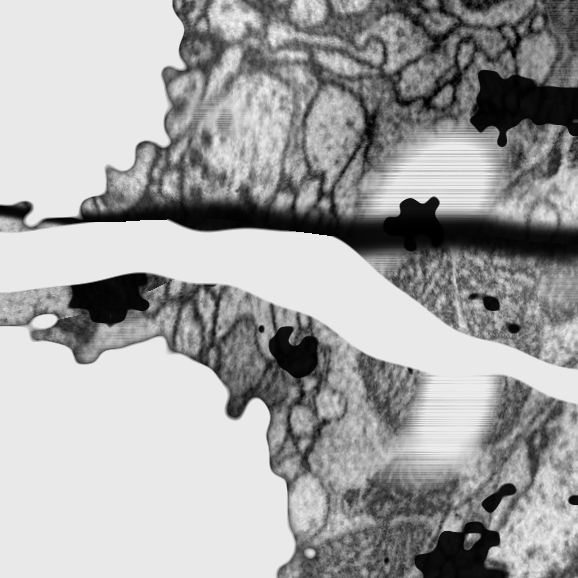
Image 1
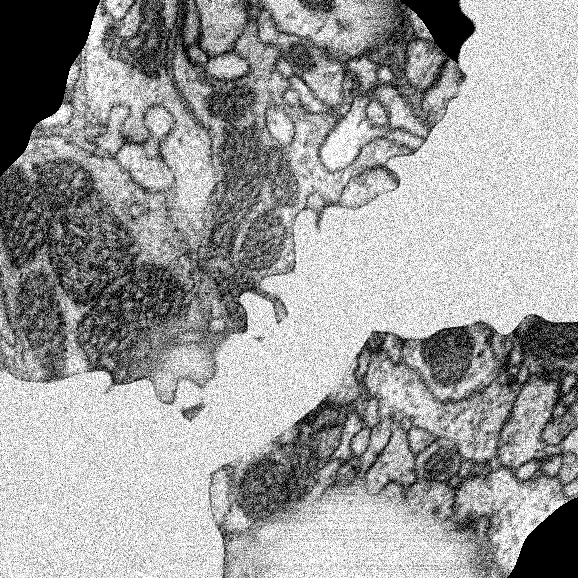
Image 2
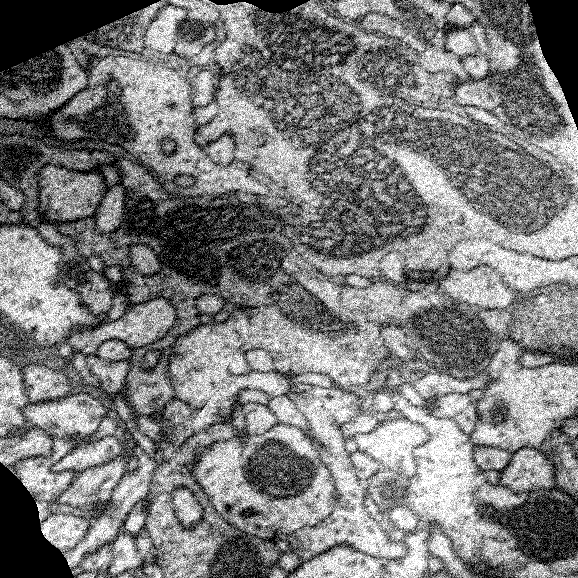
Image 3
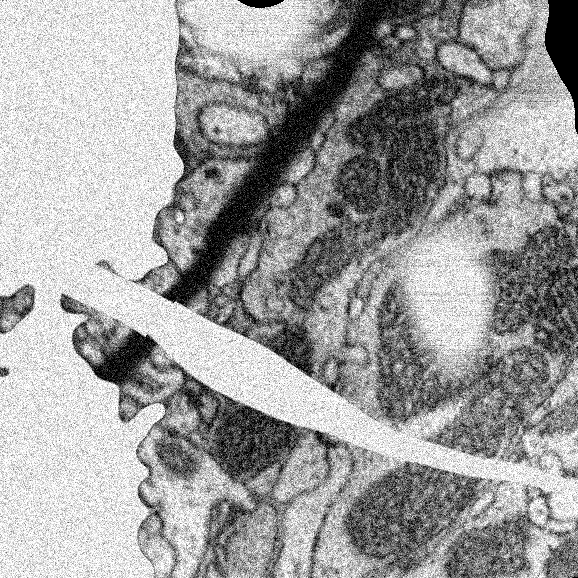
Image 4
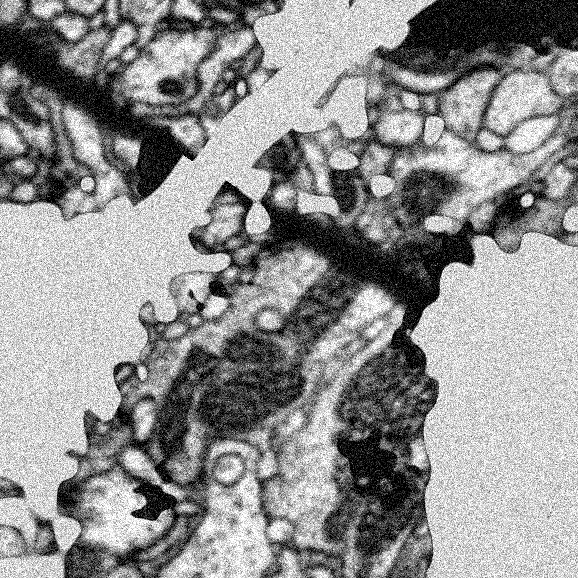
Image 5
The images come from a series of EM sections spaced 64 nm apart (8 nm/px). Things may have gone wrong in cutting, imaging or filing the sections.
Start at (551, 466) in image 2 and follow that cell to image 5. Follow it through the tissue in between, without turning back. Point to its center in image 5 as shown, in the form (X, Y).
(183, 8)

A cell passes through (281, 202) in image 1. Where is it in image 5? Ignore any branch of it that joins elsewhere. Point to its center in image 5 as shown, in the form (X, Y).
(223, 222)

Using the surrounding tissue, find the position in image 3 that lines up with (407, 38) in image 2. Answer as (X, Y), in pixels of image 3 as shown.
(30, 366)

